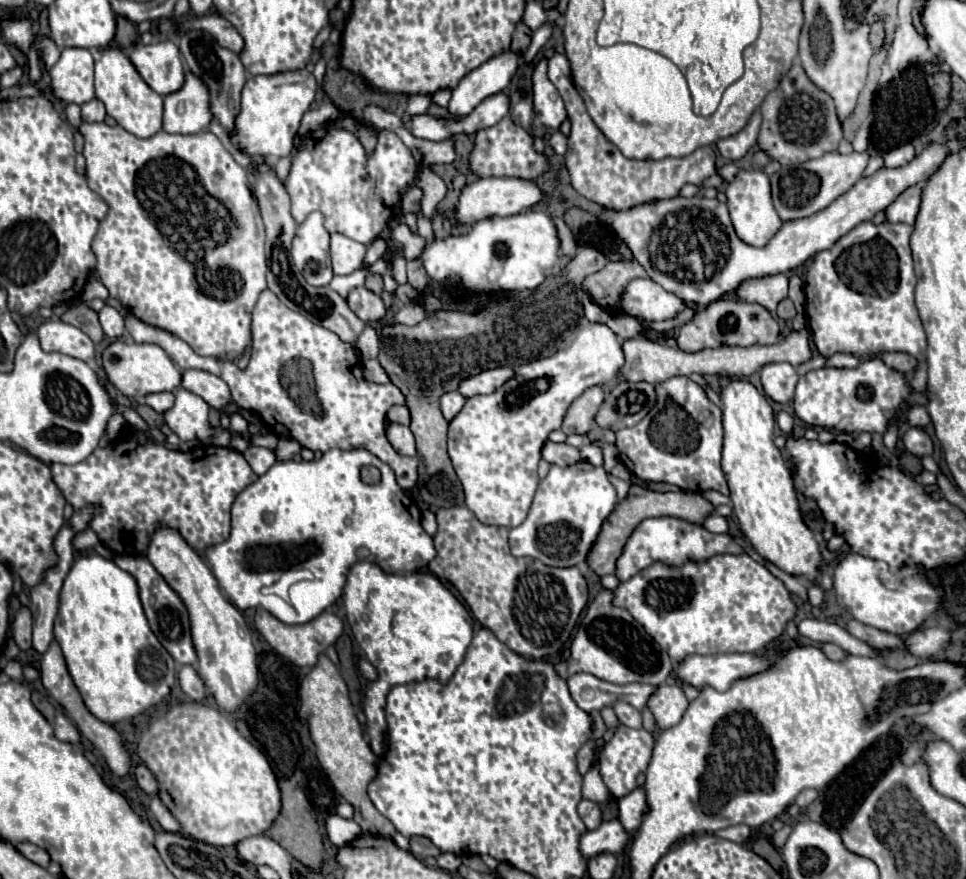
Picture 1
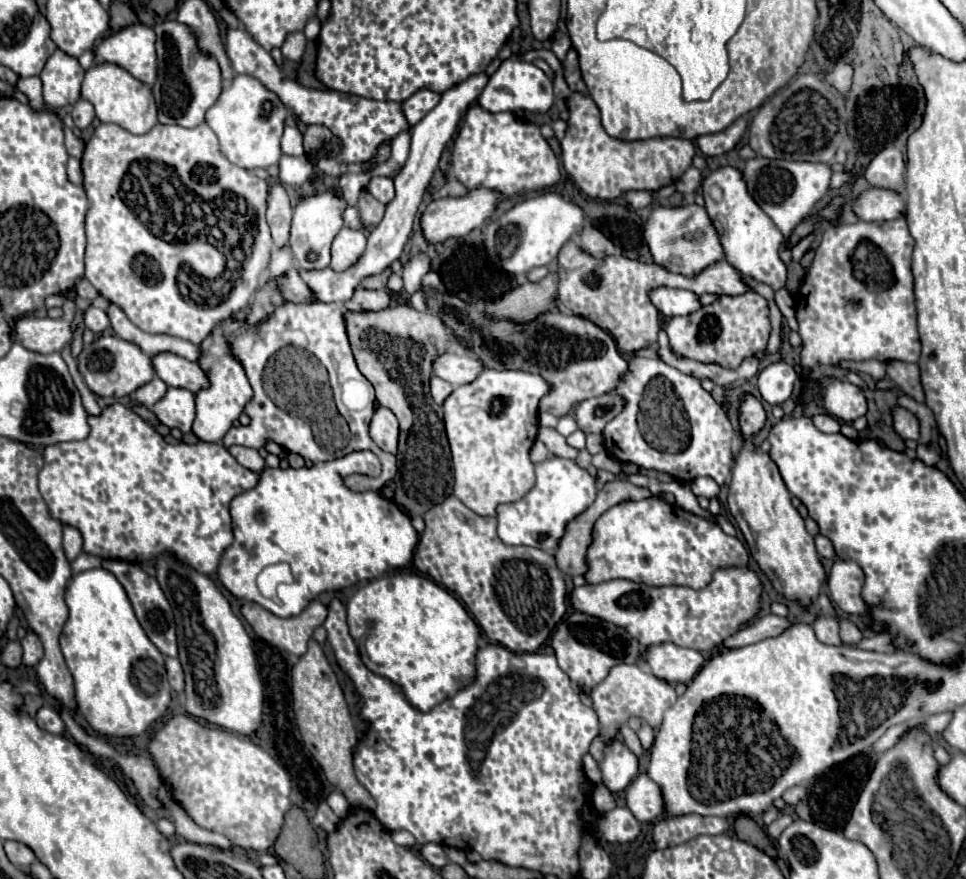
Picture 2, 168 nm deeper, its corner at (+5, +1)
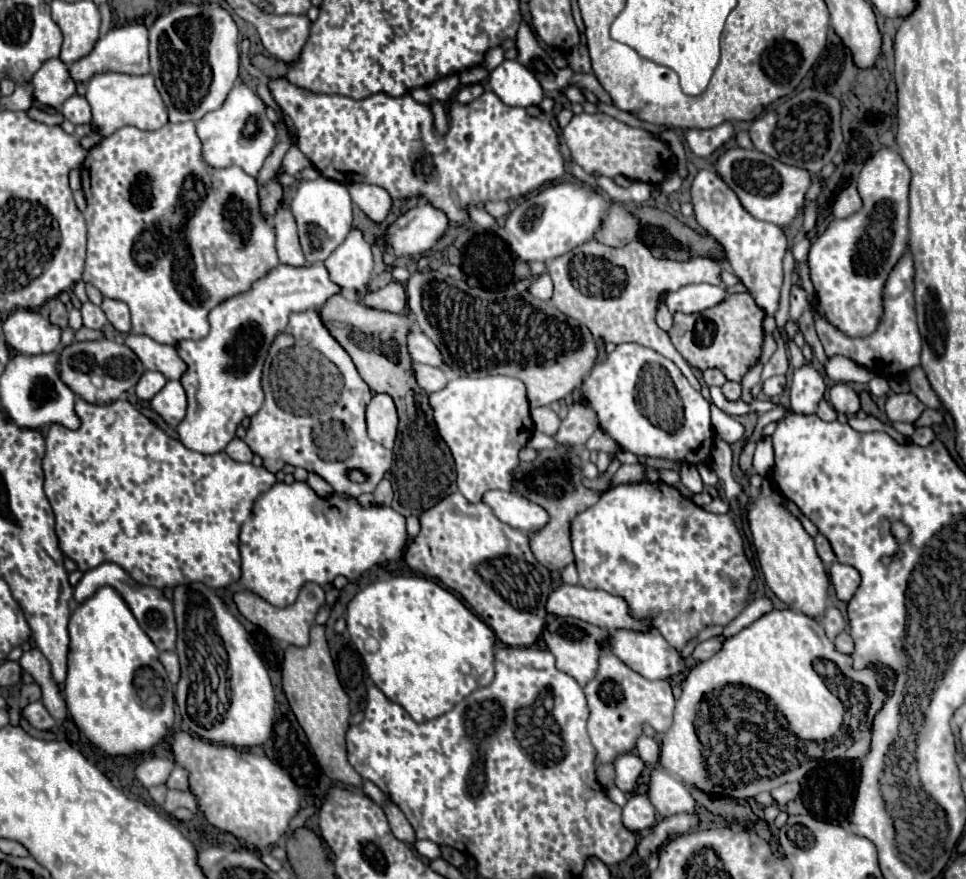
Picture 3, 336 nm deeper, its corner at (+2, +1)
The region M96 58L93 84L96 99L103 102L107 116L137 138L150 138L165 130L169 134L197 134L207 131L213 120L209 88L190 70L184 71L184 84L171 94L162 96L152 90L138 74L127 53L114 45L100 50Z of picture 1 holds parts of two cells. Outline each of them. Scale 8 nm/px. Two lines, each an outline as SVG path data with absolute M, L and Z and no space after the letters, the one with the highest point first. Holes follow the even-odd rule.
M112 45L99 54L102 58L96 58L93 84L95 97L103 102L107 116L137 138L150 138L163 130L163 96L144 82L127 53Z
M185 69L184 84L163 97L163 129L169 134L197 134L207 131L211 120L209 88Z

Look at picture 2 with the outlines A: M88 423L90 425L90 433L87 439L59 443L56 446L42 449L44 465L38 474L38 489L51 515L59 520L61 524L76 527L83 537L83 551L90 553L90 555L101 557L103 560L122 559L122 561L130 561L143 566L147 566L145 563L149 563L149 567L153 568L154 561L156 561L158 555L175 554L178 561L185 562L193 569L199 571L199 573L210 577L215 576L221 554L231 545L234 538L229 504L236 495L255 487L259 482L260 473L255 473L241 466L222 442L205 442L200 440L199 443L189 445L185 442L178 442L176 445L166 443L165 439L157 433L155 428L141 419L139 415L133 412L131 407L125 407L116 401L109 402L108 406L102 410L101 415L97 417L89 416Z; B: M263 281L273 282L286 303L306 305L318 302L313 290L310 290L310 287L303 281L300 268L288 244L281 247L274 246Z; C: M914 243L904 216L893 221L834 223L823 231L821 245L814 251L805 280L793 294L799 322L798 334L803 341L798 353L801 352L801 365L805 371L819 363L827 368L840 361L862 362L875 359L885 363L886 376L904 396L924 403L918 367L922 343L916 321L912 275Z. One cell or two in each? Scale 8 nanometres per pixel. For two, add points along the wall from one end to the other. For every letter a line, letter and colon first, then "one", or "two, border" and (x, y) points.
A: one
B: one
C: two, border (885, 363), (888, 360), (898, 359), (917, 364)

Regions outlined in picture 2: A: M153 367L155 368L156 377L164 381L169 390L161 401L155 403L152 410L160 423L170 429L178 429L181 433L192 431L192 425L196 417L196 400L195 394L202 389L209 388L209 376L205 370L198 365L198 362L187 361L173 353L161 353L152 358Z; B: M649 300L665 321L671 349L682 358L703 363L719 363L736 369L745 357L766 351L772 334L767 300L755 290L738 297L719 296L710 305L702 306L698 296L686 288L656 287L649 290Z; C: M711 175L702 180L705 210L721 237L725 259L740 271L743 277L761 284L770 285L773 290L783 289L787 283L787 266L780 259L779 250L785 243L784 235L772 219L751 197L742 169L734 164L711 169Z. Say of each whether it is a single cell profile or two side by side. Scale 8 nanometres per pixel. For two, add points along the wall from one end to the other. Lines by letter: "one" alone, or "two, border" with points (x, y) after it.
A: two, border (169, 389), (171, 387), (186, 388), (194, 394)
B: two, border (702, 306), (687, 314), (672, 316), (665, 321)
C: one

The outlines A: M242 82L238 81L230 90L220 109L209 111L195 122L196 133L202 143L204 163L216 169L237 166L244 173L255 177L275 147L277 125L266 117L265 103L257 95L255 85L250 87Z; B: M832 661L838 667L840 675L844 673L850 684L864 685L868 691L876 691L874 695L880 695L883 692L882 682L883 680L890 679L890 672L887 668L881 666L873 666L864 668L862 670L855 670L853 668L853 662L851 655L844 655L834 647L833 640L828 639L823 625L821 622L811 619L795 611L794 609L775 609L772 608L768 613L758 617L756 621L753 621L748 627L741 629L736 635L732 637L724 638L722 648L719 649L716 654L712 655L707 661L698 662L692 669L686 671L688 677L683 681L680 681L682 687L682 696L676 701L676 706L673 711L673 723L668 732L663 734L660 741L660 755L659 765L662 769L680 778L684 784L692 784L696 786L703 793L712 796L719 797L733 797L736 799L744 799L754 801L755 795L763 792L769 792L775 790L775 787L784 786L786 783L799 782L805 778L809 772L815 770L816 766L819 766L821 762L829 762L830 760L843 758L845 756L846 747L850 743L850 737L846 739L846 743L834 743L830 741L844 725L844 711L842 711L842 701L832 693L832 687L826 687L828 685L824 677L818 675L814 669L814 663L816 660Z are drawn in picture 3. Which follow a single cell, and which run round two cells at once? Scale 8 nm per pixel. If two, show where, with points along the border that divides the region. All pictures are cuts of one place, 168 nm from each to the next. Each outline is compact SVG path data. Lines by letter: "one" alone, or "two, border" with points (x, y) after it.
A: one
B: one

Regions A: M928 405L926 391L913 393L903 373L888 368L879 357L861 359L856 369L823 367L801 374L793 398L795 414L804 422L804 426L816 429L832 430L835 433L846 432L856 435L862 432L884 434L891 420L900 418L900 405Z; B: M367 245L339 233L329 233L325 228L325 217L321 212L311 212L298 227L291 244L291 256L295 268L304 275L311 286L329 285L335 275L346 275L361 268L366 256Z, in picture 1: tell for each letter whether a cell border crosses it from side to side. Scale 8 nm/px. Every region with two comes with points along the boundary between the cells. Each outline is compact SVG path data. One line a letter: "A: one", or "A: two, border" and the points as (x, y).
A: one
B: two, border (331, 233), (329, 241), (330, 264), (334, 275)

